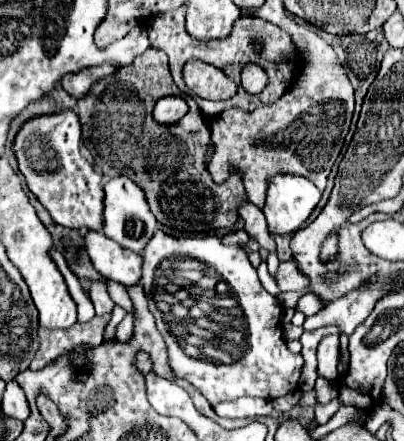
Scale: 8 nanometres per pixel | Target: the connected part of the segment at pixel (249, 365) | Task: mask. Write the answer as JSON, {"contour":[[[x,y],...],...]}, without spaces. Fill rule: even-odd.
{"contour":[[[158,230],[148,246],[144,248],[142,254],[142,278],[141,284],[145,291],[151,291],[155,287],[155,278],[158,278],[158,296],[164,292],[166,284],[172,282],[172,276],[154,276],[158,274],[158,266],[166,262],[166,258],[198,258],[198,262],[182,262],[188,270],[200,270],[200,276],[208,278],[222,278],[230,286],[230,294],[238,298],[236,302],[236,312],[238,306],[242,306],[242,314],[246,314],[246,342],[250,342],[250,350],[232,364],[216,364],[216,362],[198,362],[198,358],[190,358],[182,354],[182,348],[178,346],[178,340],[174,334],[170,334],[168,323],[164,319],[162,312],[156,308],[156,302],[152,296],[148,296],[148,308],[156,318],[158,332],[164,336],[164,342],[168,346],[168,360],[170,368],[176,378],[188,380],[208,402],[210,406],[216,406],[220,402],[232,402],[242,396],[254,396],[254,398],[264,398],[264,400],[274,400],[278,396],[288,394],[290,390],[298,388],[298,378],[302,370],[302,356],[292,354],[286,348],[284,336],[282,336],[282,326],[280,326],[280,314],[282,306],[278,306],[278,298],[268,294],[256,274],[256,268],[248,260],[248,252],[258,250],[258,242],[252,238],[248,240],[246,246],[226,246],[220,236],[208,234],[208,236],[170,236],[164,230]],[[206,262],[206,266],[202,264]],[[210,266],[210,268],[208,268]],[[216,272],[216,274],[214,274]]]}

